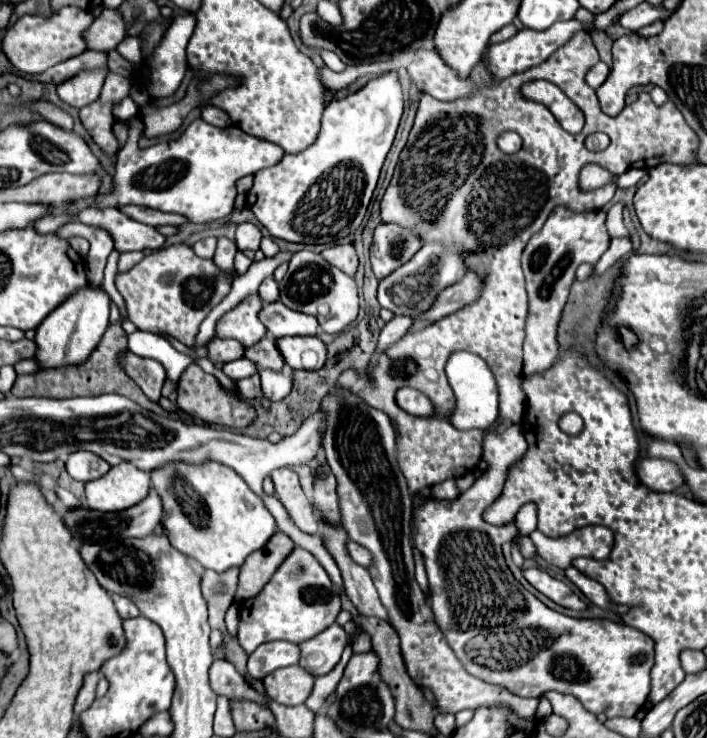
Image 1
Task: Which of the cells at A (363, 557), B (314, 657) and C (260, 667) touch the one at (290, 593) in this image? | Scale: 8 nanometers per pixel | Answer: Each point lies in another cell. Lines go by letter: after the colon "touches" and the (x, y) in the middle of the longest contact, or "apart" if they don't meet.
A: apart
B: touches (316, 635)
C: touches (274, 640)

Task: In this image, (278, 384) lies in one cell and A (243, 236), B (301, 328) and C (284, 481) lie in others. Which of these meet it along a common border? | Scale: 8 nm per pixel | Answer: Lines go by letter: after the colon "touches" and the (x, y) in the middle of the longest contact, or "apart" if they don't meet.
A: apart
B: apart
C: apart

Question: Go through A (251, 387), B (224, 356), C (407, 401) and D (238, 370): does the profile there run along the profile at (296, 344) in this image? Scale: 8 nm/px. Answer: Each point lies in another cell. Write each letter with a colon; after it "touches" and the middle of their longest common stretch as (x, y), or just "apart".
A: apart
B: apart
C: apart
D: apart

